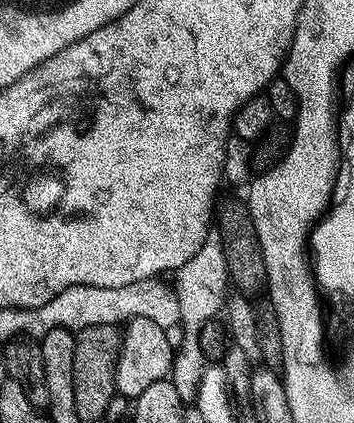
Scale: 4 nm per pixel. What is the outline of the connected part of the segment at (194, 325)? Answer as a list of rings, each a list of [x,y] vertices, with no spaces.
[[[215,229],[209,231],[207,240],[198,253],[175,272],[174,279],[176,279],[176,281],[174,280],[174,288],[180,306],[179,324],[183,335],[173,356],[170,378],[178,390],[180,399],[185,403],[190,403],[195,400],[196,394],[201,388],[202,371],[206,367],[206,360],[202,350],[200,350],[200,331],[206,323],[213,322],[221,314],[228,296],[226,287],[230,285],[230,276],[226,269],[225,254],[222,253],[220,234]]]

